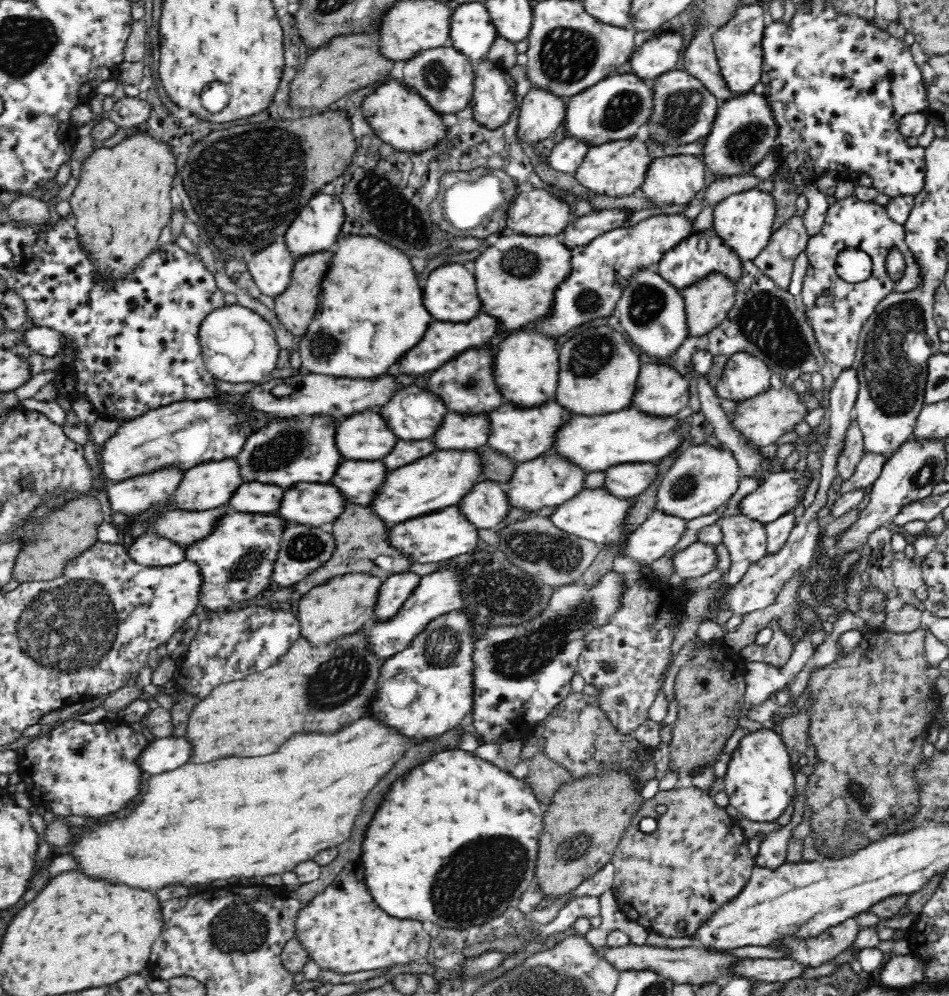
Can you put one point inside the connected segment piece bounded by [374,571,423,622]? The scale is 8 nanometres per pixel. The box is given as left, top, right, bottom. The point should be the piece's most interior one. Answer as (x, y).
(396, 589)

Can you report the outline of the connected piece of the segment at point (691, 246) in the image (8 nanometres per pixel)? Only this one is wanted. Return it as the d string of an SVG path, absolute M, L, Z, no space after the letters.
M708 228L697 233L692 233L688 238L684 238L674 248L664 254L657 263L660 275L670 284L682 290L700 282L710 271L722 271L737 282L743 270L743 260L734 251L734 247L724 241L724 237L718 231Z

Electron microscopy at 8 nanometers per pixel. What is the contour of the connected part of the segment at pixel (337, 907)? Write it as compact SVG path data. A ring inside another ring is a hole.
M362 860L348 862L323 892L302 908L296 922L296 935L308 949L309 958L320 968L342 973L424 961L431 942L422 922L394 918L374 902L366 886Z

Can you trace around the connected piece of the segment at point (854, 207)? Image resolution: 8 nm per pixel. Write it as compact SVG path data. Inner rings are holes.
M853 194L838 199L836 204L830 206L824 227L807 242L805 254L808 266L799 298L802 299L805 315L822 353L842 371L853 368L857 338L878 303L890 292L908 293L925 286L922 265L908 247L905 234L905 226L895 222L885 206L881 206L878 202L864 202ZM892 247L900 248L906 259L904 278L900 281L889 280L886 275L884 266L886 253ZM850 249L862 250L870 256L873 265L868 280L850 283L845 282L837 274L838 254Z

